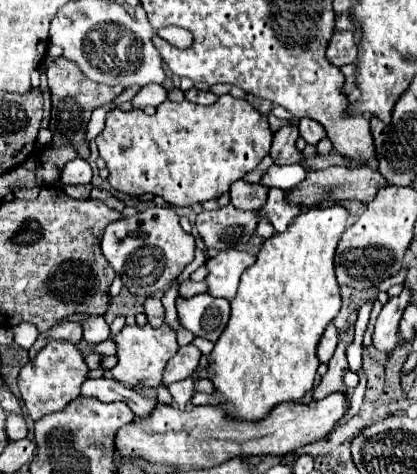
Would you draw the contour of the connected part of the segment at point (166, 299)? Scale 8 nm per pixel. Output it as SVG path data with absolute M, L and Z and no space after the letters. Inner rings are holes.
M174 281L168 291L164 293L162 297L162 303L166 307L166 323L172 327L172 329L178 329L178 317L176 317L176 299L178 299L178 283Z

